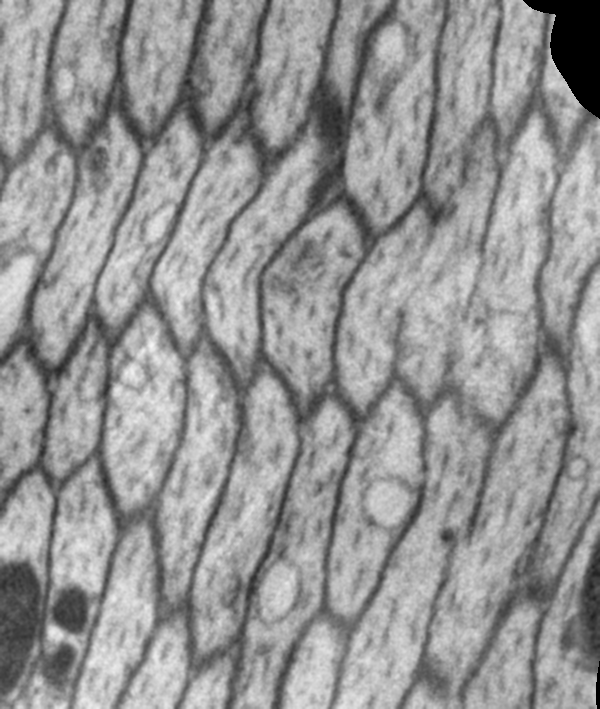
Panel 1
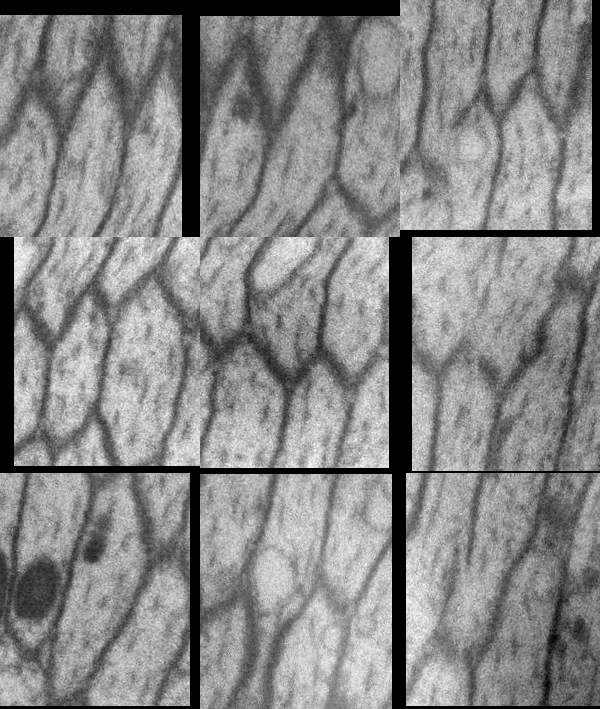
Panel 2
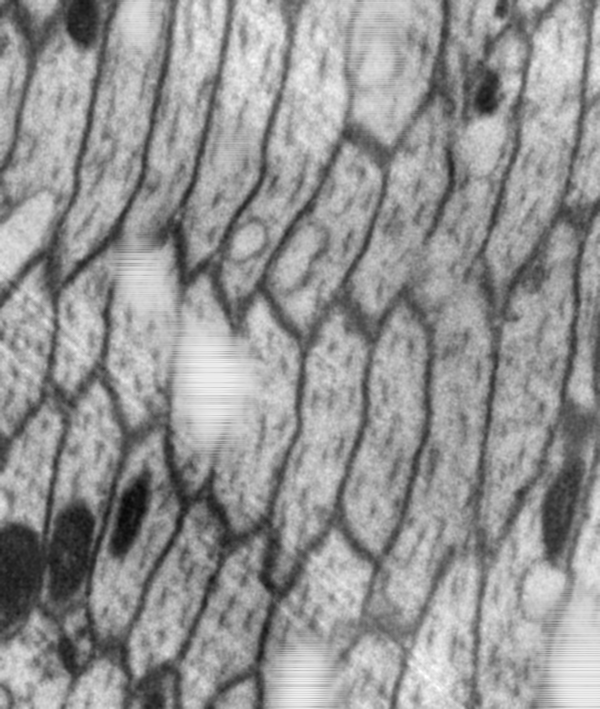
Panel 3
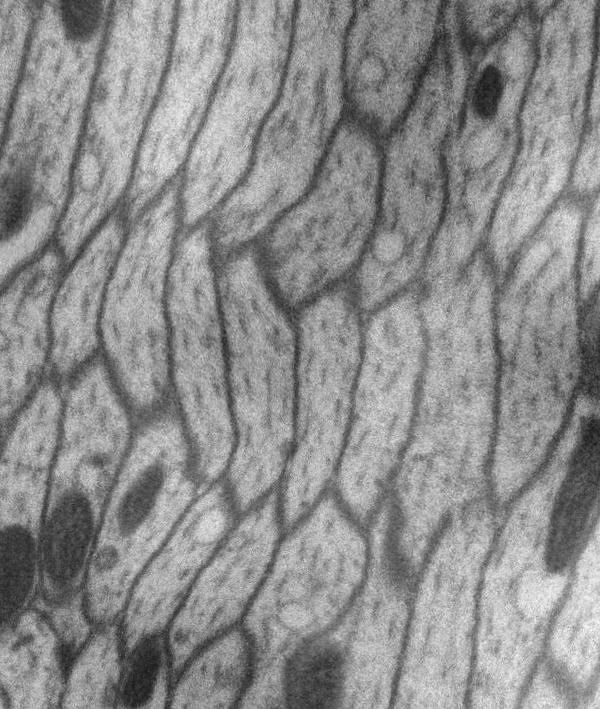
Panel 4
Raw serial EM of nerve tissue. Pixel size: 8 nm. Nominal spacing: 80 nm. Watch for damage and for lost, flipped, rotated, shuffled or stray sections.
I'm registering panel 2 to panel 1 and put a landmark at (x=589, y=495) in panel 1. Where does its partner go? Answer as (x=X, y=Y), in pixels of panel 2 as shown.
(x=579, y=497)

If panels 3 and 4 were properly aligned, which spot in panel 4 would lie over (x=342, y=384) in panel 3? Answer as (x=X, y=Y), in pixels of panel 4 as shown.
(x=331, y=391)

